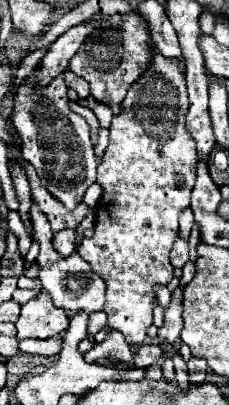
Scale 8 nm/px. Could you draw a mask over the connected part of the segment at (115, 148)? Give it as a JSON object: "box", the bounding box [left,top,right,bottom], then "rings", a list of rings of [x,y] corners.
{"box":[78,51,196,345],"rings":[[[158,51],[152,59],[150,69],[130,87],[122,113],[114,115],[110,127],[110,145],[98,165],[96,183],[104,189],[102,201],[98,203],[100,213],[108,217],[96,217],[94,235],[82,239],[78,255],[92,265],[92,271],[106,281],[106,305],[104,313],[108,317],[108,327],[118,329],[128,345],[140,345],[146,341],[148,327],[152,325],[152,309],[156,301],[154,287],[168,285],[174,277],[174,267],[170,265],[170,249],[178,237],[180,213],[190,205],[190,191],[196,181],[196,151],[194,139],[186,131],[184,119],[188,111],[186,79],[178,69],[176,59],[166,59]]]}

